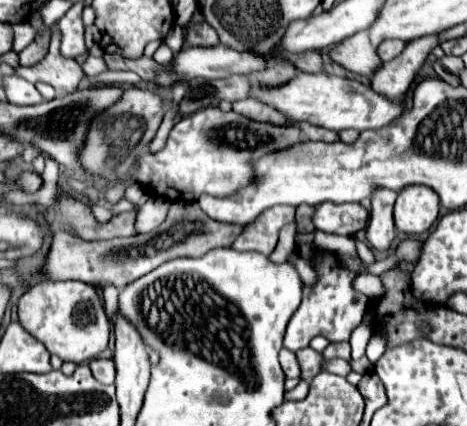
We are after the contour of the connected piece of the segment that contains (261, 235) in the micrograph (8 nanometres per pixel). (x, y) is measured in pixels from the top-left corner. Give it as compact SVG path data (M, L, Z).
M282 205L266 209L256 223L250 223L242 231L242 235L234 241L232 247L240 251L260 251L268 257L278 243L280 229L286 223L294 221L294 213L296 213L294 207L282 207Z

